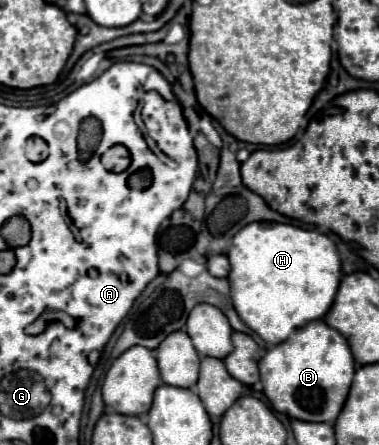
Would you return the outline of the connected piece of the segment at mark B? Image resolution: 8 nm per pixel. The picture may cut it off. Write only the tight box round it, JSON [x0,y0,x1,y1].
[259,319,355,423]

